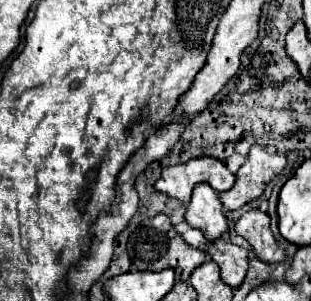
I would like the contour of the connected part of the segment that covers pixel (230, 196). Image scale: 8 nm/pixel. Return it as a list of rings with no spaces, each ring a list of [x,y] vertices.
[[[251,146],[245,164],[235,174],[235,186],[221,196],[221,202],[227,210],[237,210],[249,200],[255,200],[263,194],[265,186],[277,176],[287,164],[283,154],[269,154],[265,146]]]

